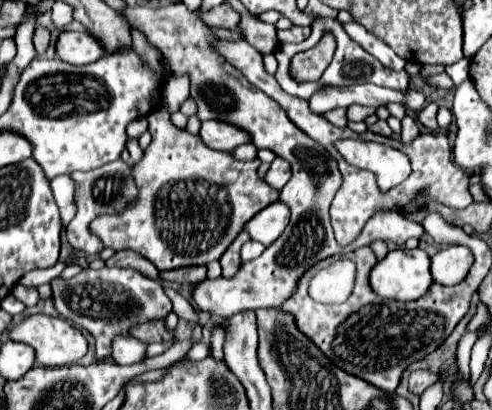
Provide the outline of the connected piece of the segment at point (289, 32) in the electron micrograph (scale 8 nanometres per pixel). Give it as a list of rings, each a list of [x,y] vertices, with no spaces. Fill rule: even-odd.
[[[290,27],[286,31],[278,31],[280,43],[300,43],[310,37],[310,27]]]

